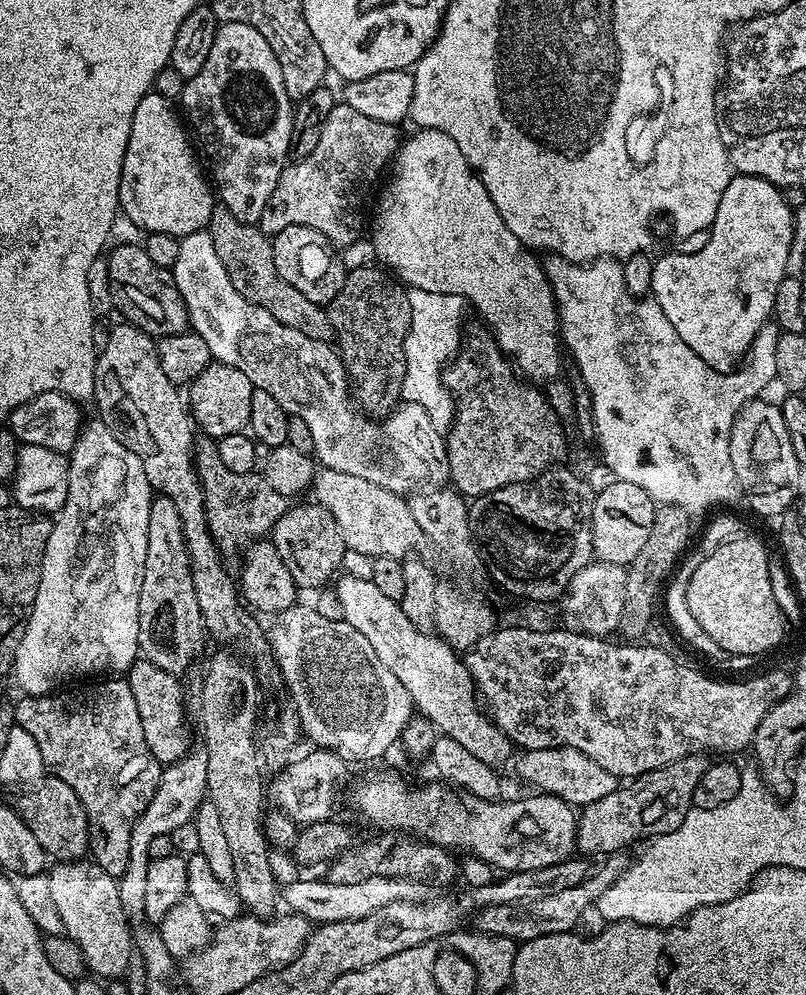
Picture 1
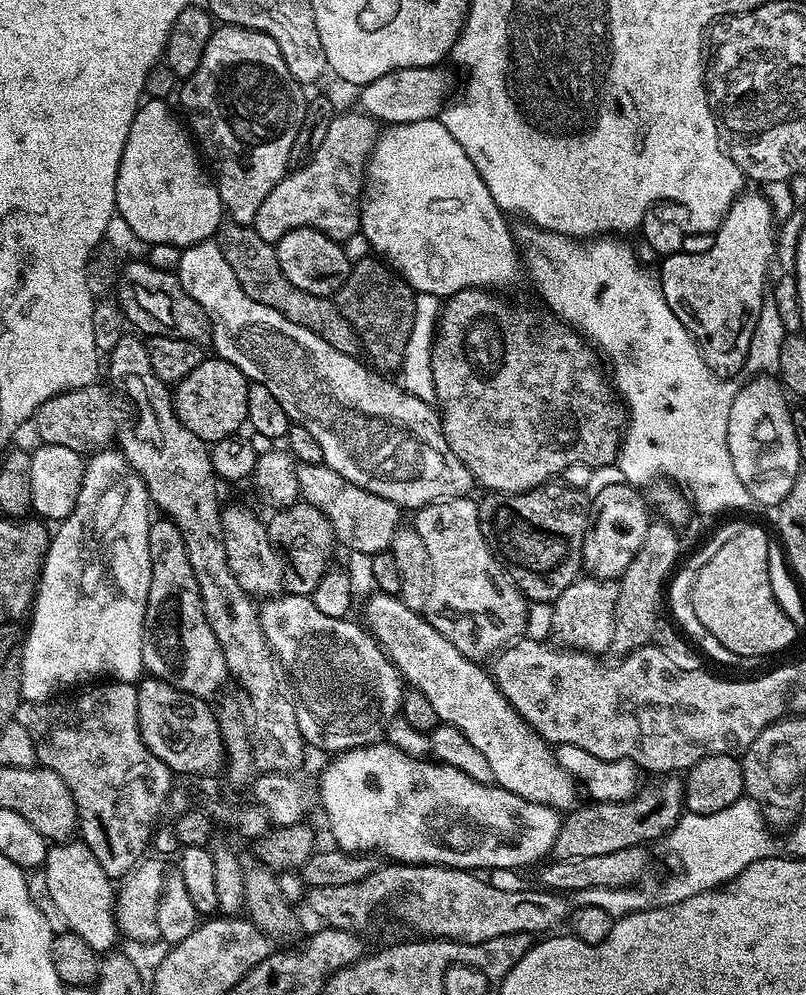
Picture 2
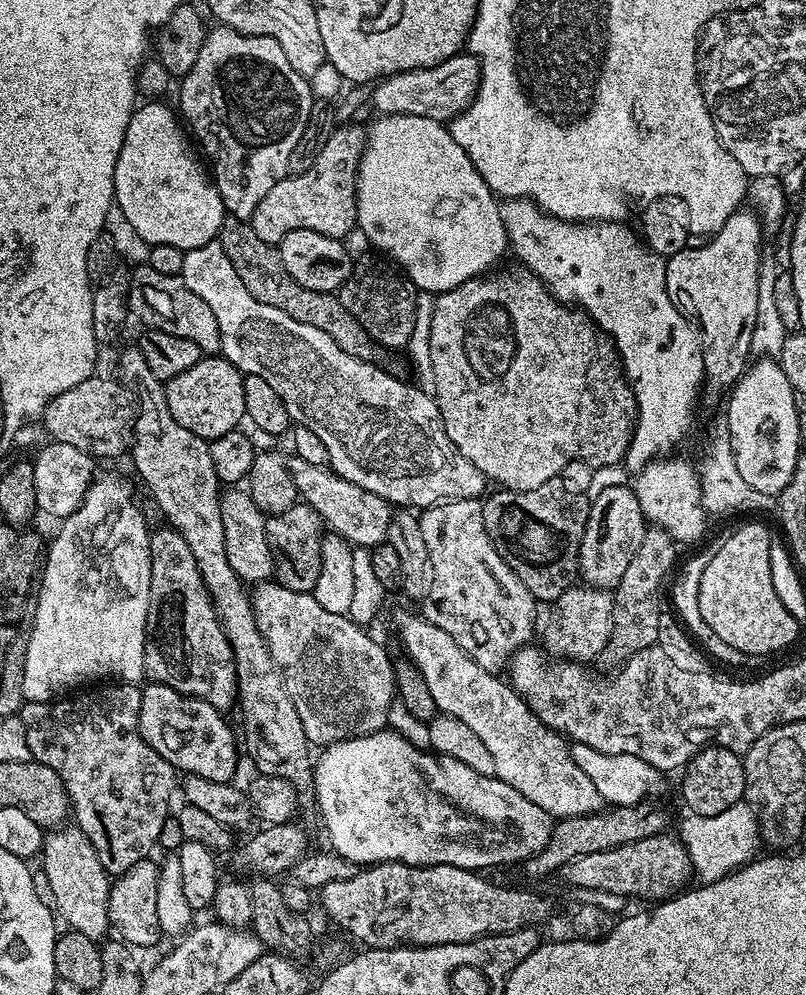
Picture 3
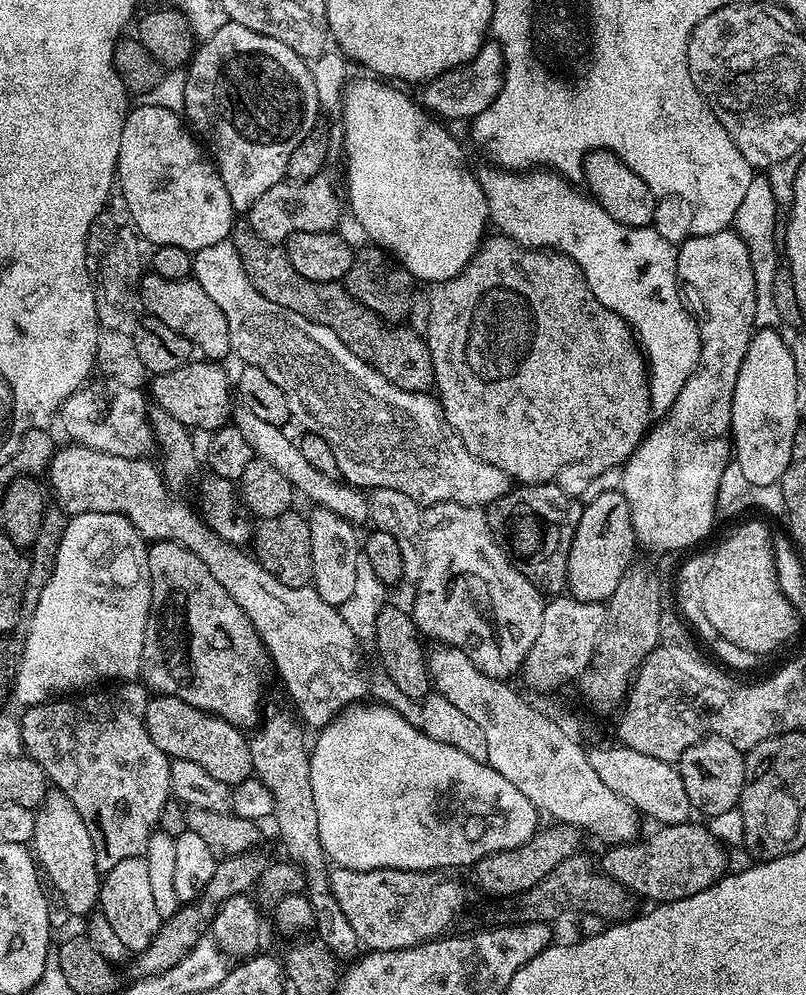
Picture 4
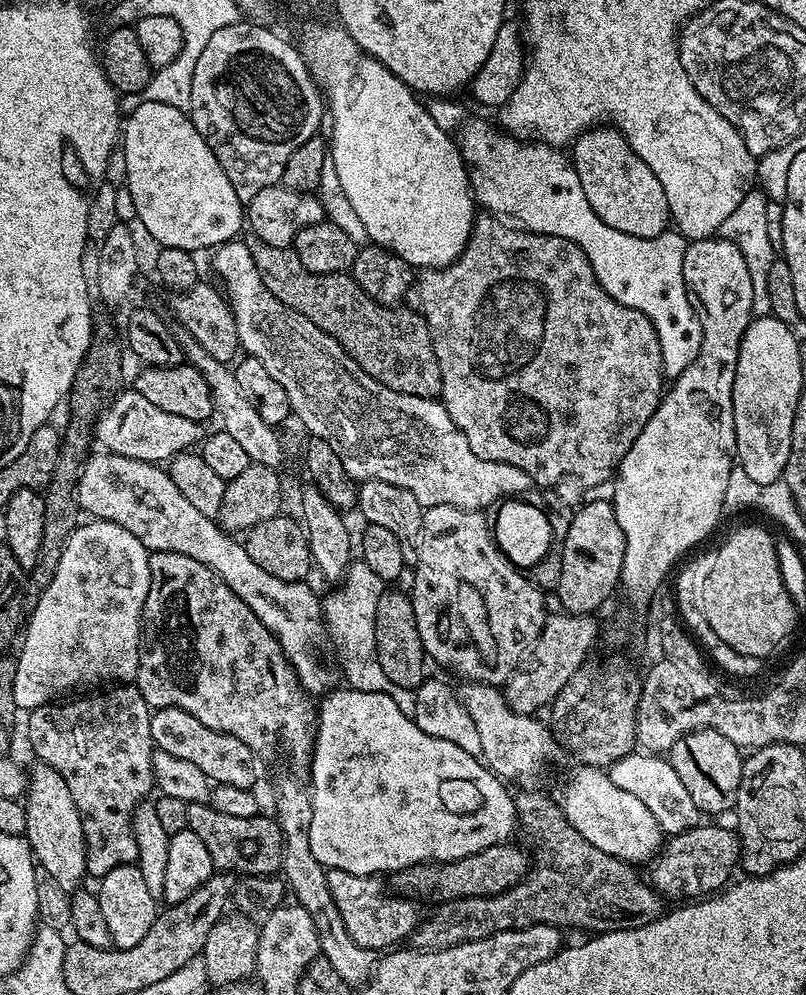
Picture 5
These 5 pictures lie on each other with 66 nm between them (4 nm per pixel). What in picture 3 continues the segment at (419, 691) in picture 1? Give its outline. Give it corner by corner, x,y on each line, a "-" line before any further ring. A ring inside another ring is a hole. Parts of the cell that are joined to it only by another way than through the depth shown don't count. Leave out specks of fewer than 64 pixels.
400,612
396,632
404,643
405,654
412,659
411,667
422,674
437,709
445,716
457,716
478,734
482,746
490,750
496,776
502,782
514,786
518,794
530,798
534,806
542,806
553,818
590,814
605,807
598,790
594,790
594,782
572,761
565,737
544,725
497,673
478,666
446,630
438,630
423,615

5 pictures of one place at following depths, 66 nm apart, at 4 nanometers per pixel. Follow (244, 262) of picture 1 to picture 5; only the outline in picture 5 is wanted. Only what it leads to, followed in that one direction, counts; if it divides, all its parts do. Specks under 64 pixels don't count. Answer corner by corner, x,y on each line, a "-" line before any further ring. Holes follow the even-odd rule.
253,235
247,237
246,243
262,282
278,302
305,315
330,338
334,338
349,358
370,374
370,378
402,394
433,395
431,378
420,372
424,356
420,352
412,352
412,332
424,334
428,331
428,324
419,311
411,312
405,306
379,304
360,289
356,279
348,272
314,274
302,266
298,254
291,247
270,246

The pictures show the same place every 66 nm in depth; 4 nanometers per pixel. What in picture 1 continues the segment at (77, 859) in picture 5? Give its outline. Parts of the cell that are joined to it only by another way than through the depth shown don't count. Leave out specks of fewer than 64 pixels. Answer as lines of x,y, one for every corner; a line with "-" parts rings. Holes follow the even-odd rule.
88,858
75,862
56,862
47,869
51,897
68,937
82,950
85,969
93,977
120,978
134,960
132,929
124,913
117,877
106,874
102,866

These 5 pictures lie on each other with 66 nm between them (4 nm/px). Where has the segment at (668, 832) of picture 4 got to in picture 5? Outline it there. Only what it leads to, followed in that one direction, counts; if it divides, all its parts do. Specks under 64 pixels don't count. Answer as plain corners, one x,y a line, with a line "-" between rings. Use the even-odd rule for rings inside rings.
712,824
706,825
705,828
690,826
663,845
662,851
650,864
652,867
650,883
657,892
666,896
668,894
688,896
684,898
700,898
705,894
719,893
729,883
728,871
735,864
737,867
742,856
740,841
733,829

